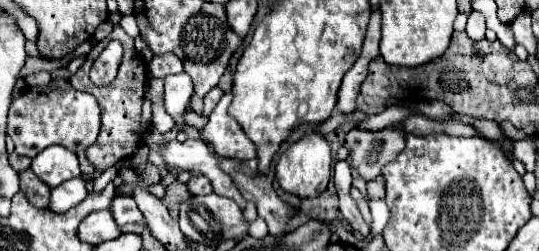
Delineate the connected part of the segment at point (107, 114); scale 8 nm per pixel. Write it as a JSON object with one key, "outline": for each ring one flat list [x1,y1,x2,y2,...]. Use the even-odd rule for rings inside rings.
{"outline":[[115,24,115,26,113,26,113,32,111,32,105,40,97,42,97,44,91,48,91,52,85,56,83,66,77,70,77,74,71,76,69,82,71,82,71,86,77,88,77,90,93,94,93,96,97,98,97,102,99,102,99,108,101,108,101,132,99,132,97,142,87,150,87,158,91,160,91,164,93,164,95,168,99,168,99,170,105,170,105,168,117,164,121,158,131,158,131,156,135,154,135,150,139,148,139,140,133,140,133,134,131,134,131,132,133,132,133,130,137,128,137,124,139,124,141,104,143,104,143,100,145,100,145,86,147,86,147,82,149,82,147,66,145,66,145,62,141,60,141,56,137,54,135,44,133,44,133,38,131,38,119,24],[111,40,119,40,119,42,123,44,123,48,125,48,125,56,123,56,125,60,123,60,121,72,123,72,123,70,127,72,127,92,125,92,125,88,119,88,117,84,95,86,95,84,89,80,89,68,91,68,91,64,95,62,95,58,99,56,99,52,101,52]]}

